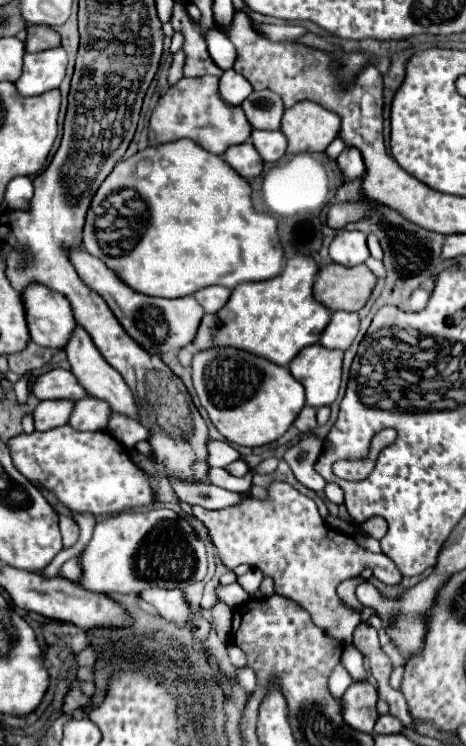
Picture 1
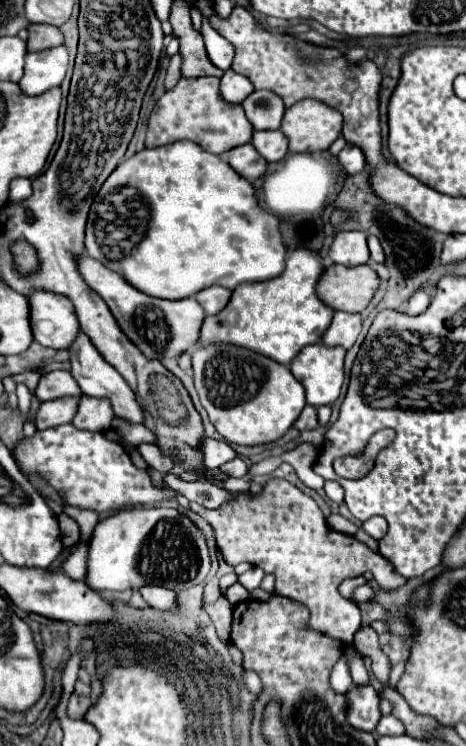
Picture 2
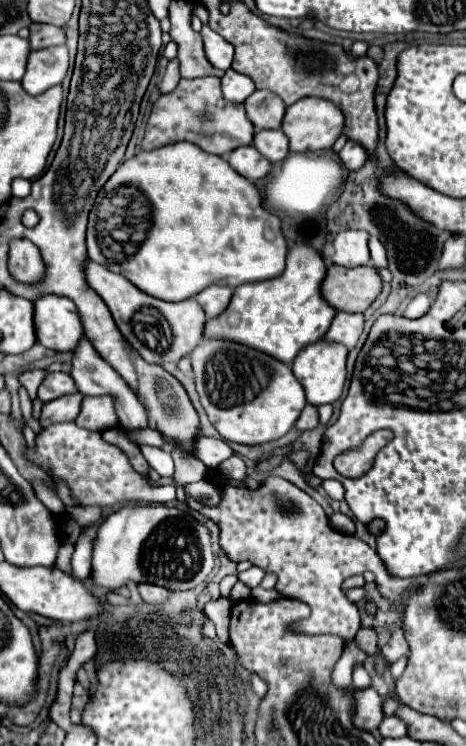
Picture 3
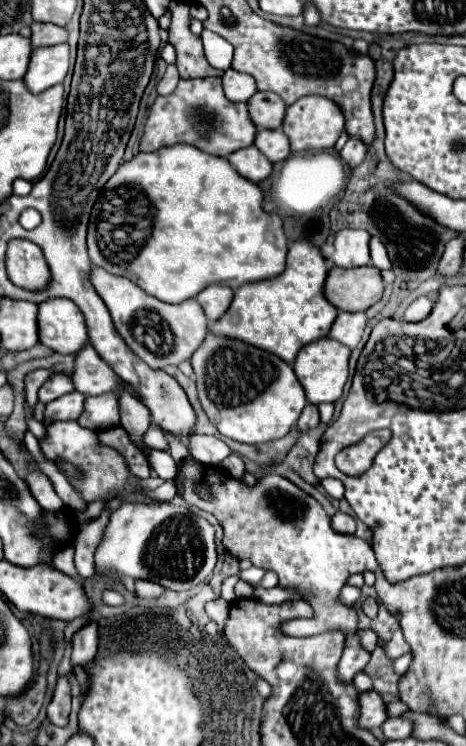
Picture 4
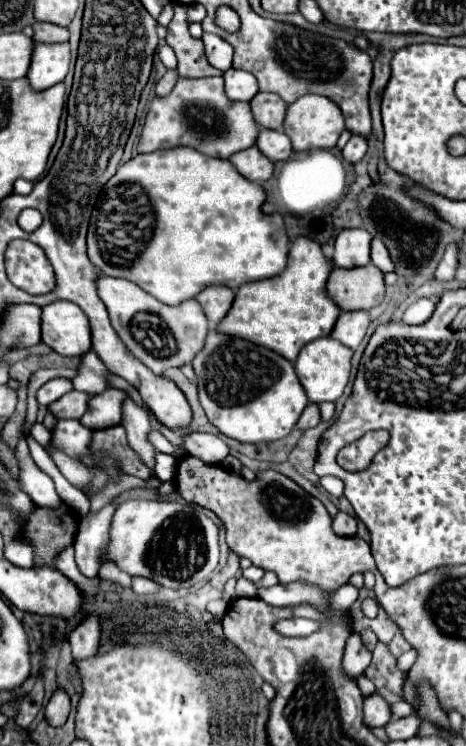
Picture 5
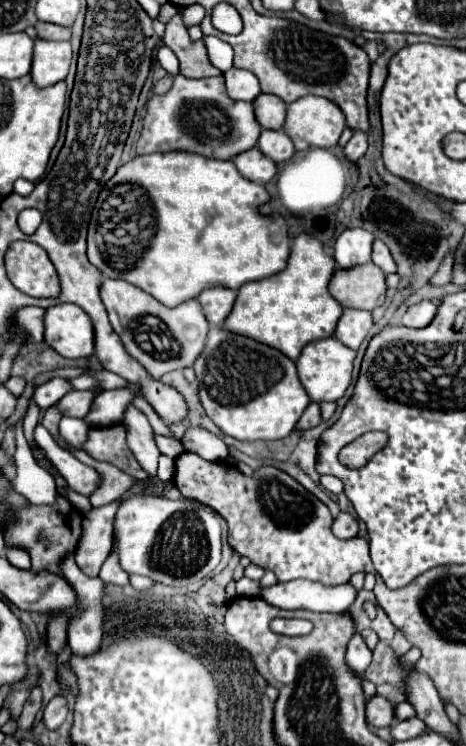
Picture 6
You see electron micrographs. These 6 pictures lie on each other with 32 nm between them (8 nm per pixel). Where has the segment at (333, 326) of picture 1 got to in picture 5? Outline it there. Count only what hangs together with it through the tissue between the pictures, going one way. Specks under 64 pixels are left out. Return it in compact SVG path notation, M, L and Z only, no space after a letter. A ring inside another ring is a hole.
M358 310L356 312L342 312L330 336L340 340L344 346L356 350L364 338L368 326L370 326L368 312L362 312L362 310L360 312Z

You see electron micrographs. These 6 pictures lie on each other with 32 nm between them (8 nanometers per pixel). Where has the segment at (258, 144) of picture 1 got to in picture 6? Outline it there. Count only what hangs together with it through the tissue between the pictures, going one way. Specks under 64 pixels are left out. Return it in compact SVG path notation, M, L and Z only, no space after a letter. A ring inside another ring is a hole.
M262 130L260 140L258 140L258 148L272 158L274 162L288 162L294 156L294 144L288 138L288 134L284 134L282 130L278 132L270 132L270 130Z

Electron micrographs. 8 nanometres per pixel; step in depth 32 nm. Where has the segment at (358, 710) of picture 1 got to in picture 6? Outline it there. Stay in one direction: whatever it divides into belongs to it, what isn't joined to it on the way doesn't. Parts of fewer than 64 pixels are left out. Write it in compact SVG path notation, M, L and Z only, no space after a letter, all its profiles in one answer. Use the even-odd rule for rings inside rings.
M374 696L366 702L366 722L376 728L386 728L394 720L394 704L384 696Z

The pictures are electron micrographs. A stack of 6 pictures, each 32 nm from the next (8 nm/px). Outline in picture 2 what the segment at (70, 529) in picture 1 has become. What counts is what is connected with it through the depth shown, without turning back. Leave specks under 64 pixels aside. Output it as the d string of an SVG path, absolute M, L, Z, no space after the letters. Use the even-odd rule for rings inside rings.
M60 514L58 520L60 520L62 544L64 546L74 546L76 540L80 540L80 528L78 528L78 524L70 516L66 516L66 514Z

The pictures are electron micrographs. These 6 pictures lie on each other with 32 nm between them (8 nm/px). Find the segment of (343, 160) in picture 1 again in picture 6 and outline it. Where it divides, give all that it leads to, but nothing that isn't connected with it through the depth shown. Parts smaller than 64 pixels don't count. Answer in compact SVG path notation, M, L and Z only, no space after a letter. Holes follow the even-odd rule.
M354 132L354 136L350 138L350 142L344 148L344 154L348 160L356 162L358 158L364 156L364 152L368 150L368 140L366 140L366 132Z

